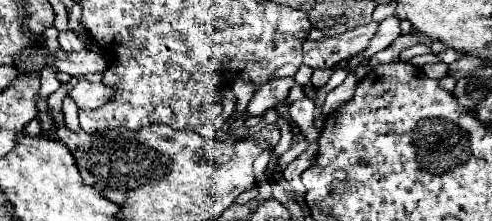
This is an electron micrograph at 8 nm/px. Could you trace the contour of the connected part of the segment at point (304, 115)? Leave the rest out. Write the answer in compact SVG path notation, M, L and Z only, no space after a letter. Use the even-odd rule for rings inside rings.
M303 97L303 99L299 99L299 101L295 101L291 107L289 107L289 115L291 115L291 119L299 125L299 129L301 129L301 133L307 137L307 141L317 141L317 137L319 137L319 131L317 131L317 127L315 127L315 123L313 123L313 109L315 109L315 105L313 105L313 101L309 99L309 97Z

